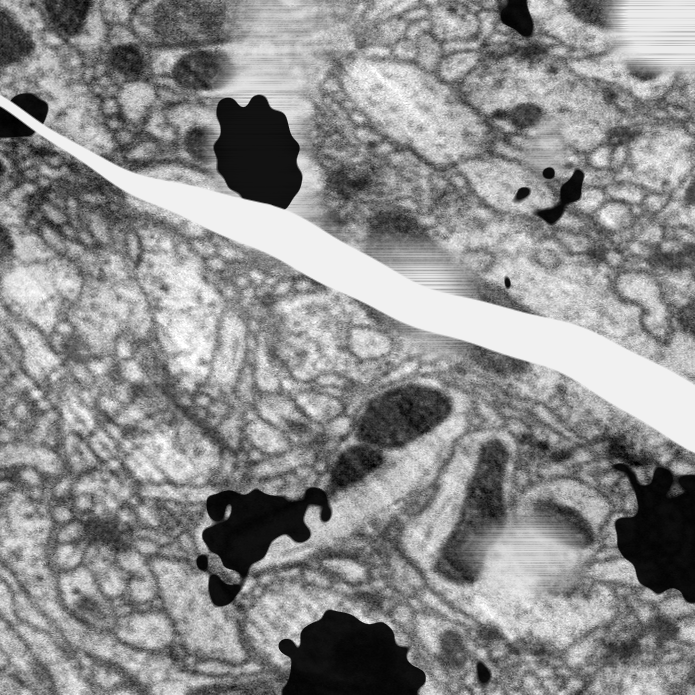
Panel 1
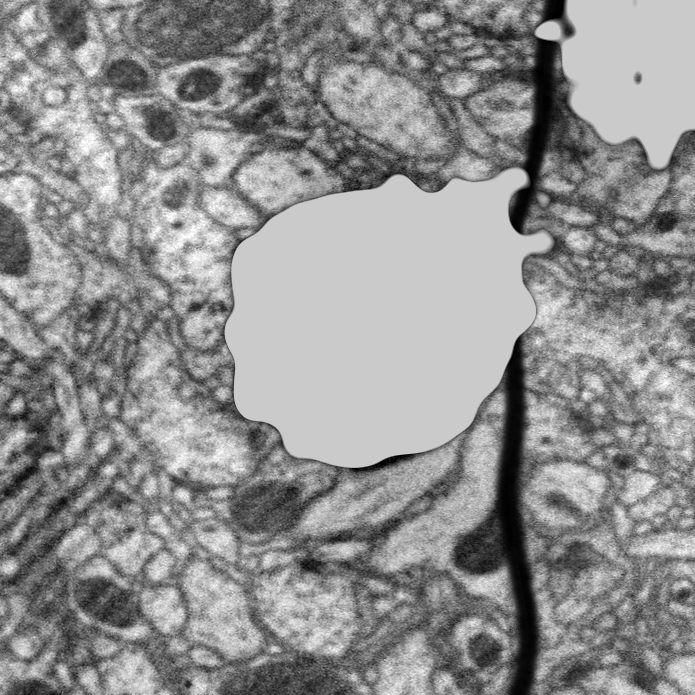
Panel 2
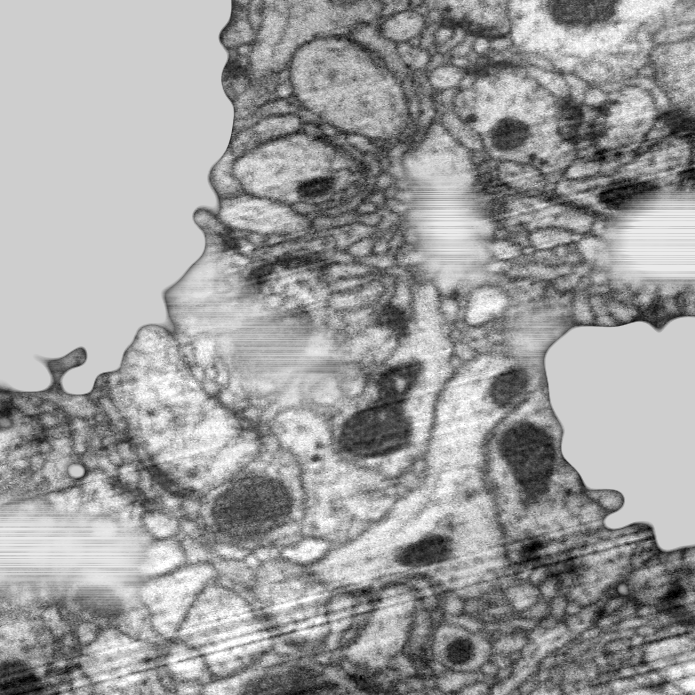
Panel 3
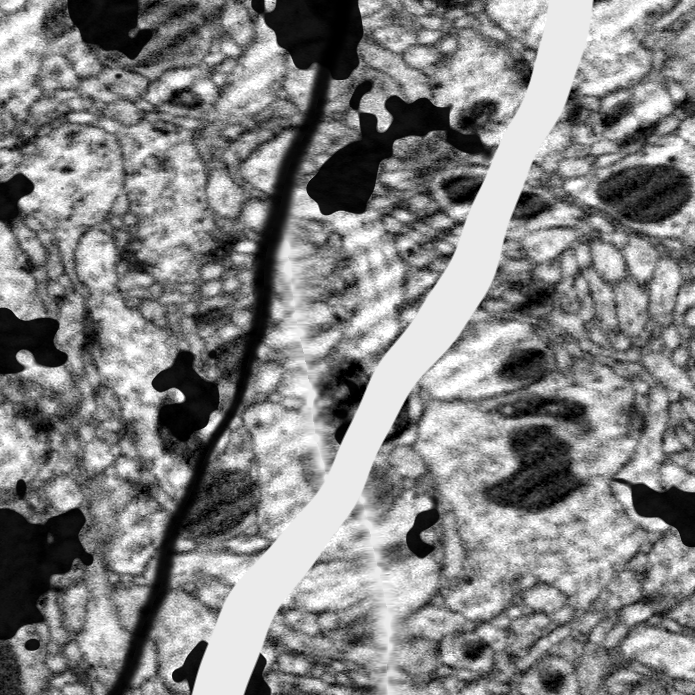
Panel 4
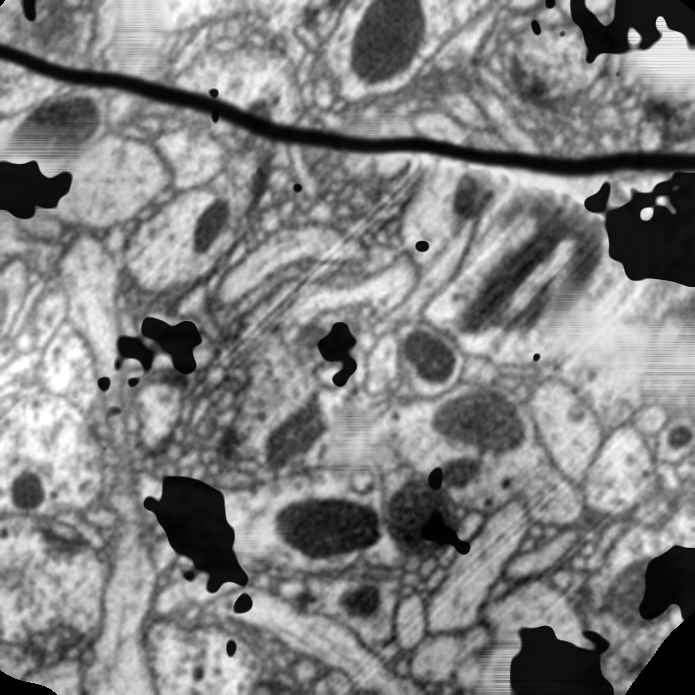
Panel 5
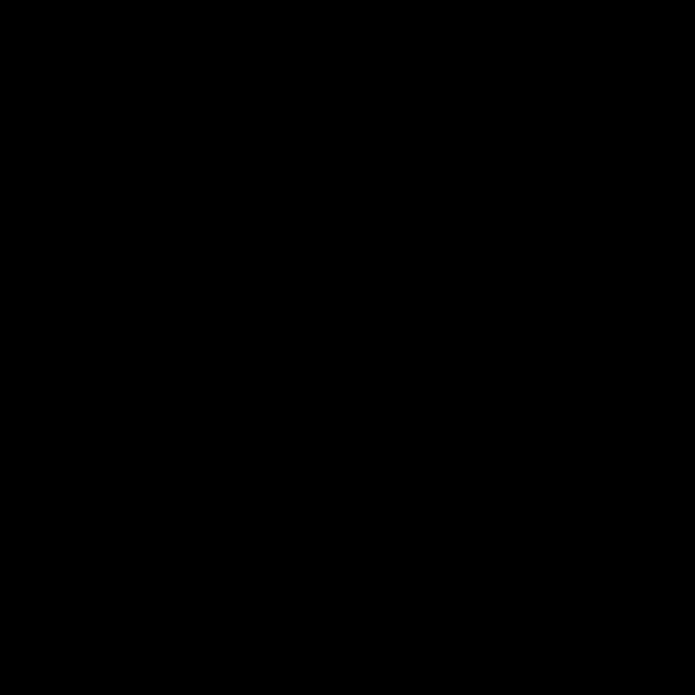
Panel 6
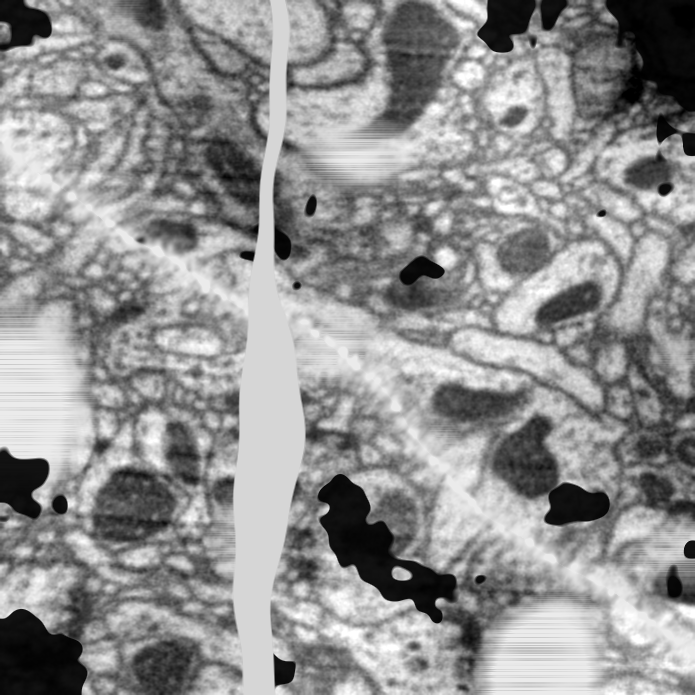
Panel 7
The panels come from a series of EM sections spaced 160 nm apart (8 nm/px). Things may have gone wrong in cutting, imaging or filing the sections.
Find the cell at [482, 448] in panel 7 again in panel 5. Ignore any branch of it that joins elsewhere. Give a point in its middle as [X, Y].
[569, 429]

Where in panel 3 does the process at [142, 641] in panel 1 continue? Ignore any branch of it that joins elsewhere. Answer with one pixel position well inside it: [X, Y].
[168, 597]

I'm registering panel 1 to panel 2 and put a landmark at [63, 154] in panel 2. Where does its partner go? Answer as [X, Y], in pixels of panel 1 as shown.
[56, 158]

